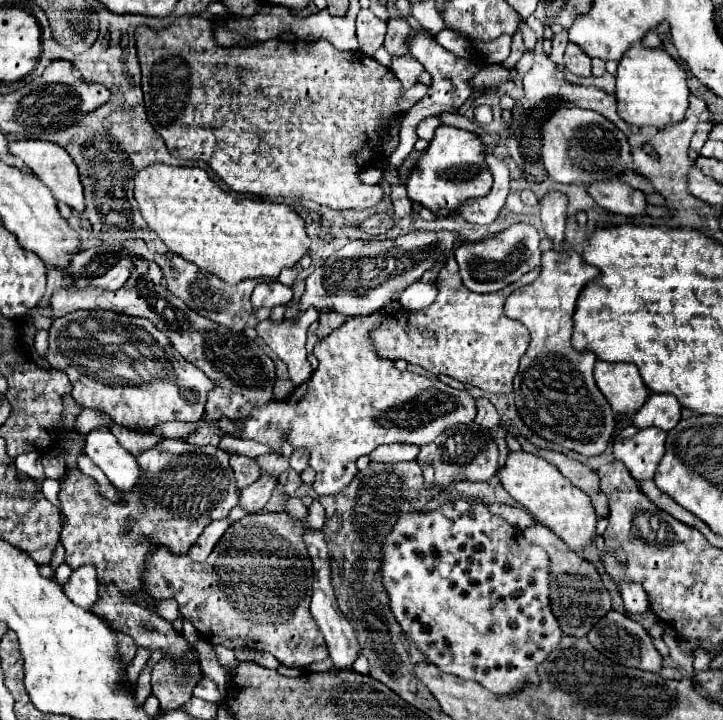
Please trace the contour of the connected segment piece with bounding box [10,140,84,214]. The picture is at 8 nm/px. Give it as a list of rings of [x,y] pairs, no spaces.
[[[20,140],[20,142],[12,142],[10,144],[10,152],[14,156],[18,156],[26,166],[30,166],[34,170],[34,174],[52,190],[54,198],[72,206],[78,214],[84,212],[84,192],[82,192],[82,184],[80,184],[80,176],[76,170],[76,164],[72,162],[72,158],[68,156],[66,150],[62,150],[60,146],[52,144],[52,142],[42,142],[42,140]]]

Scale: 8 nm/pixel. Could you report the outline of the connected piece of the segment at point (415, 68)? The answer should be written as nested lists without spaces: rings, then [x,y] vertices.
[[[394,56],[390,62],[390,70],[400,78],[404,88],[410,88],[418,82],[418,76],[424,72],[424,66],[410,56]]]

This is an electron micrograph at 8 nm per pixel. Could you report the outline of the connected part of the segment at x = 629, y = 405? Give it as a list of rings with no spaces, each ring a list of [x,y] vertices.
[[[598,360],[594,366],[594,380],[610,408],[620,414],[640,410],[650,394],[634,364]]]

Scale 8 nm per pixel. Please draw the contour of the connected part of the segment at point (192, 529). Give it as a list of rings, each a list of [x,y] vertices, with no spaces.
[[[172,438],[156,444],[152,450],[144,450],[136,456],[138,468],[140,468],[140,482],[130,492],[118,492],[120,502],[112,502],[100,494],[100,486],[94,478],[86,476],[80,468],[66,470],[60,478],[60,508],[66,516],[66,522],[62,526],[60,542],[66,550],[66,564],[72,570],[78,570],[84,564],[94,564],[98,584],[116,584],[118,590],[130,598],[136,604],[146,606],[146,610],[160,614],[164,620],[174,622],[180,612],[176,606],[176,600],[156,600],[148,594],[144,586],[144,562],[156,550],[158,546],[168,548],[174,556],[188,554],[188,548],[196,542],[200,532],[212,522],[226,518],[228,512],[236,506],[238,488],[234,470],[230,466],[230,454],[216,448],[216,446],[192,446],[190,442],[184,442],[182,438]]]

